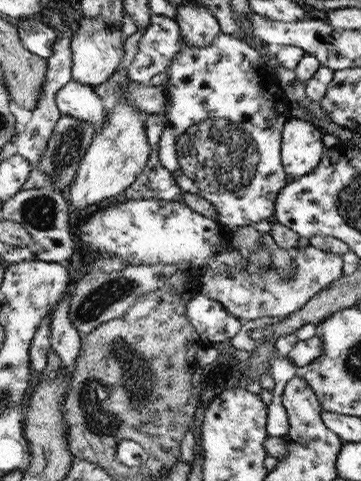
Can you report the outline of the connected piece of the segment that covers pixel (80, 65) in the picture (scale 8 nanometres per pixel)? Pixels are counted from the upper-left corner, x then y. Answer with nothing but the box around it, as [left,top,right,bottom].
[70,17,124,89]

